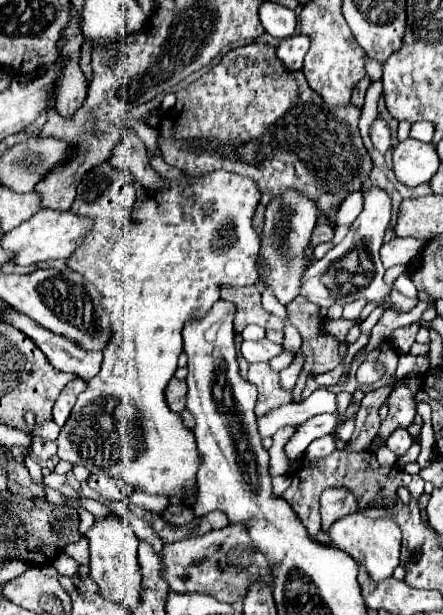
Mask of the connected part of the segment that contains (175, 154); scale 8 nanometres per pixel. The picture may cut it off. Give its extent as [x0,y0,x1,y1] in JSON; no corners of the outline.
[158,43,372,235]

